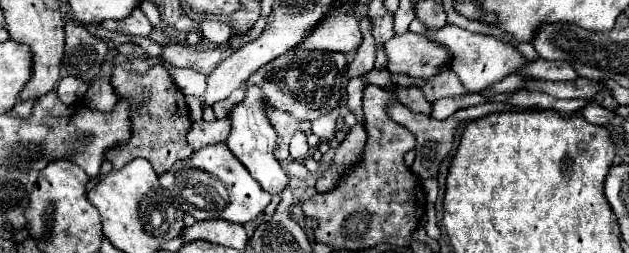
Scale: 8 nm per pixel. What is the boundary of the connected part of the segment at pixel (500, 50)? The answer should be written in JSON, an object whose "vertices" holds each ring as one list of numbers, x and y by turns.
{"vertices":[[415,18,410,23,409,30,427,35,431,41,441,43,441,45,445,45,451,51,451,55,453,55,451,69,459,75,459,79,463,81,463,85,469,91,481,91,481,89,501,81,503,77,521,71,529,63,529,59,525,59,517,49,513,49,509,45,505,47,503,41,499,41,499,39,495,39,491,35,481,35,481,33,465,31,461,27,455,27,455,25,445,25,441,31,425,31,423,24]]}

